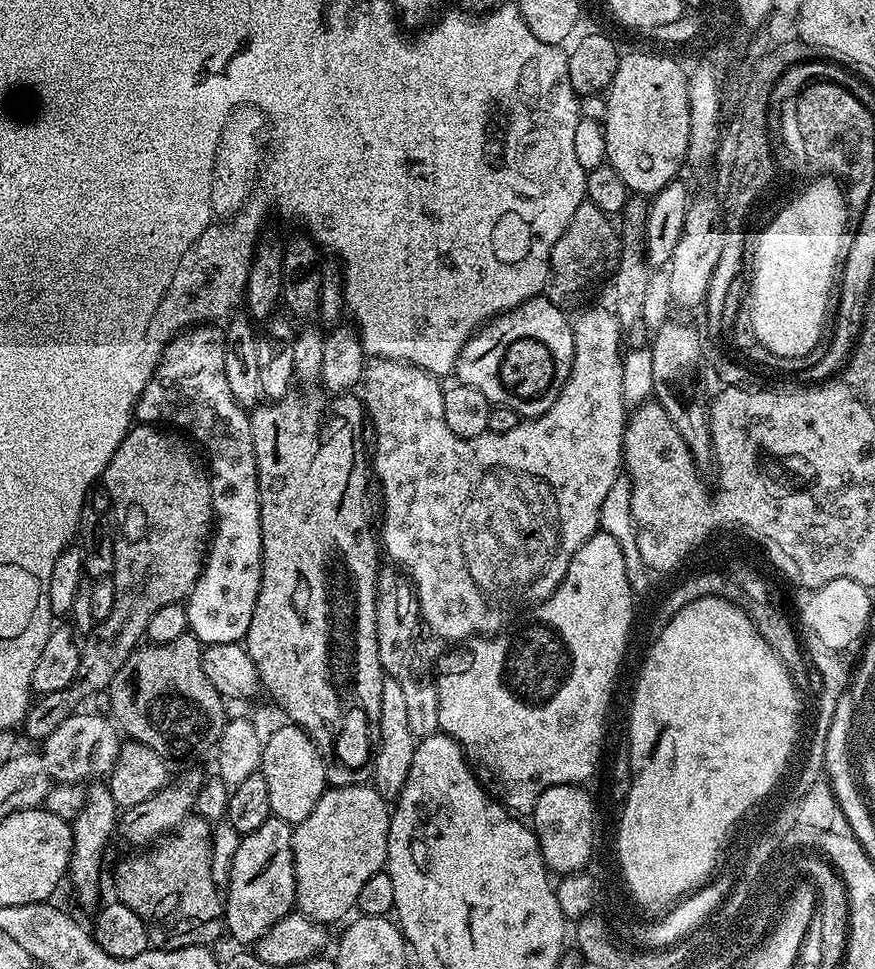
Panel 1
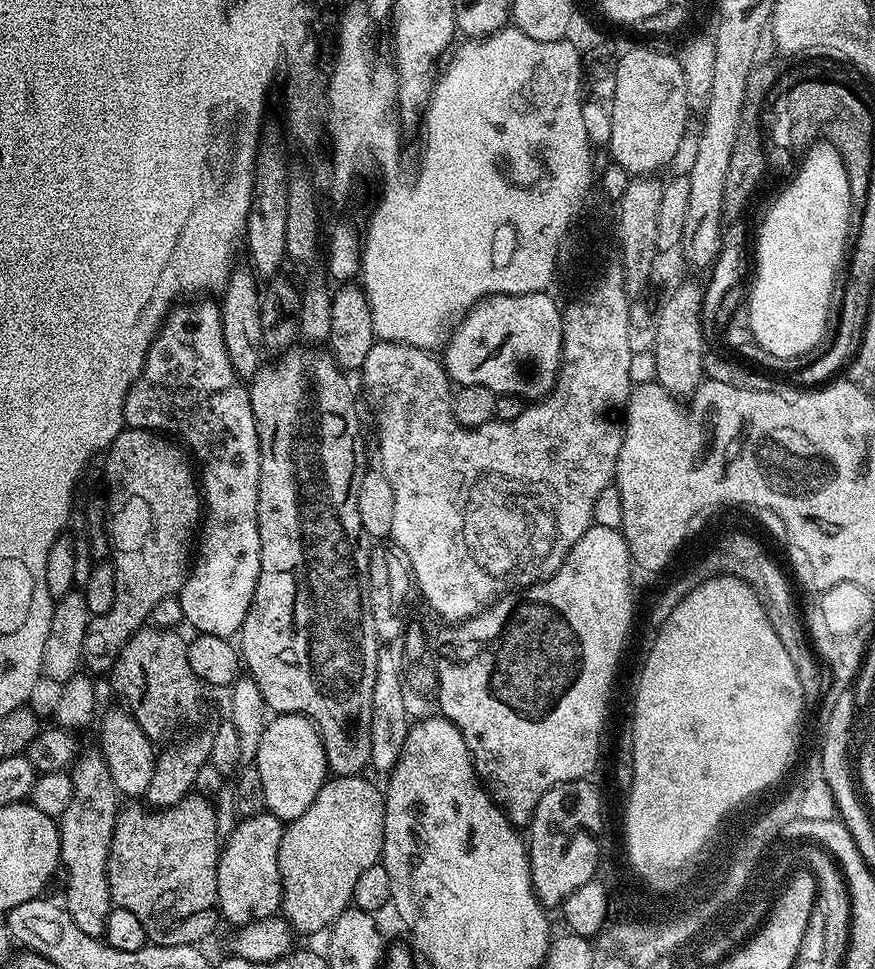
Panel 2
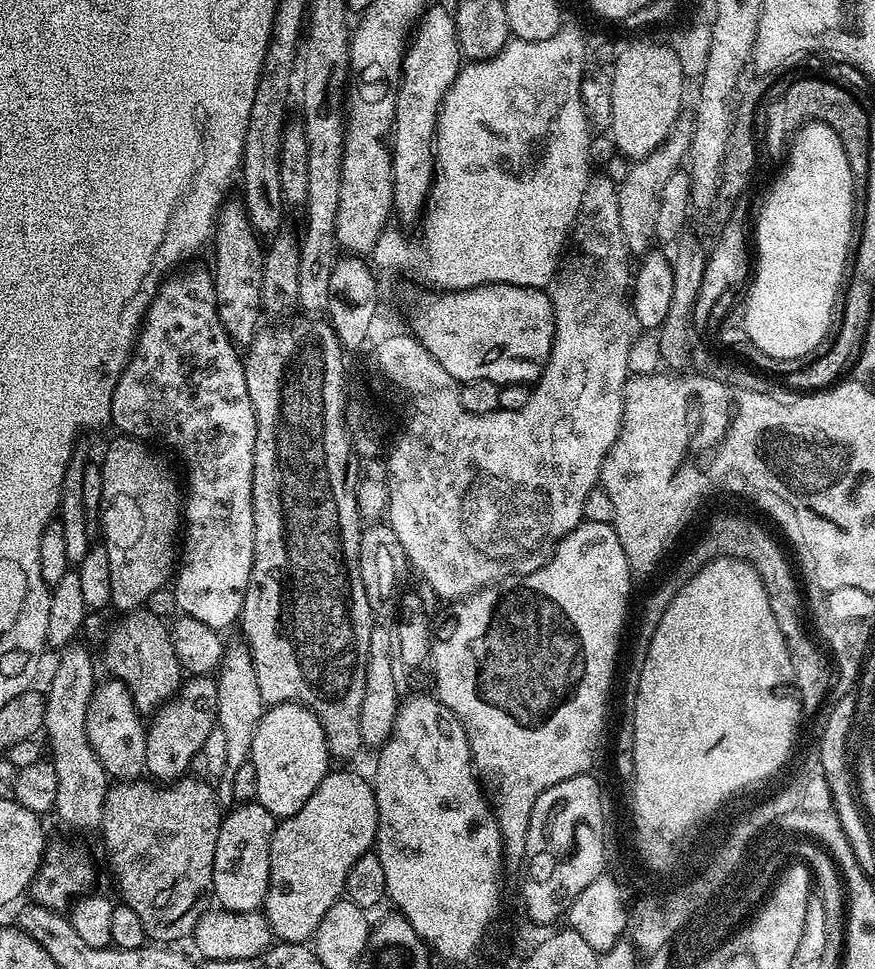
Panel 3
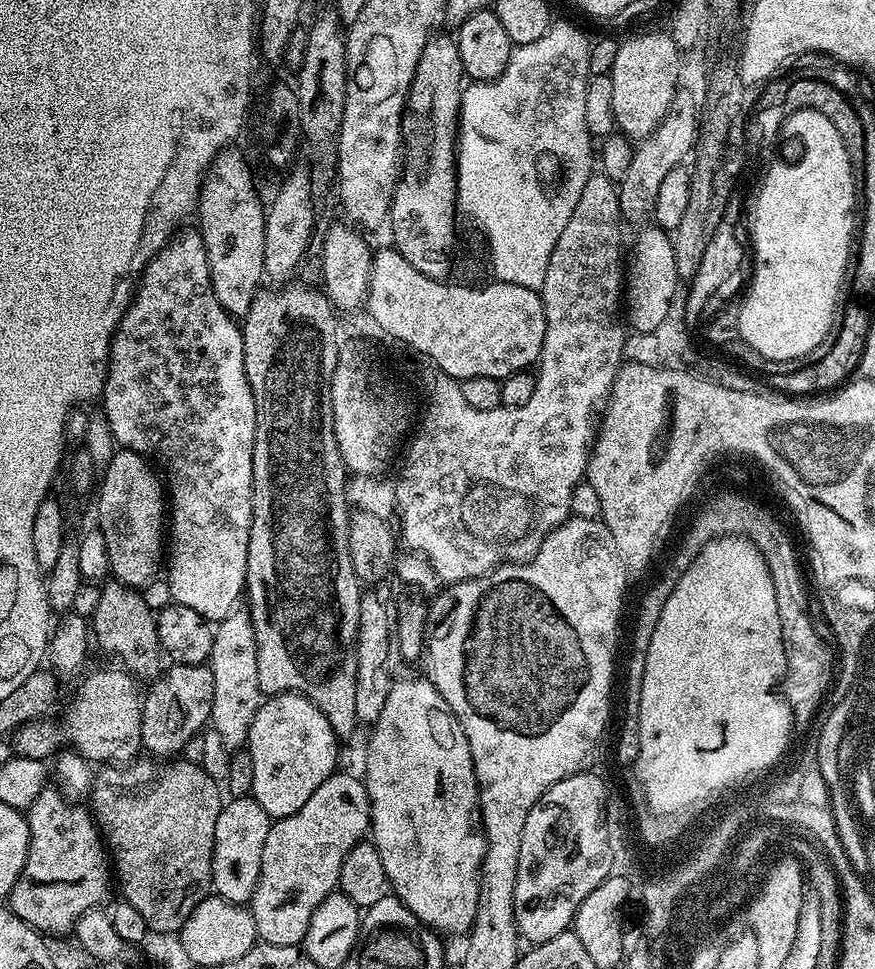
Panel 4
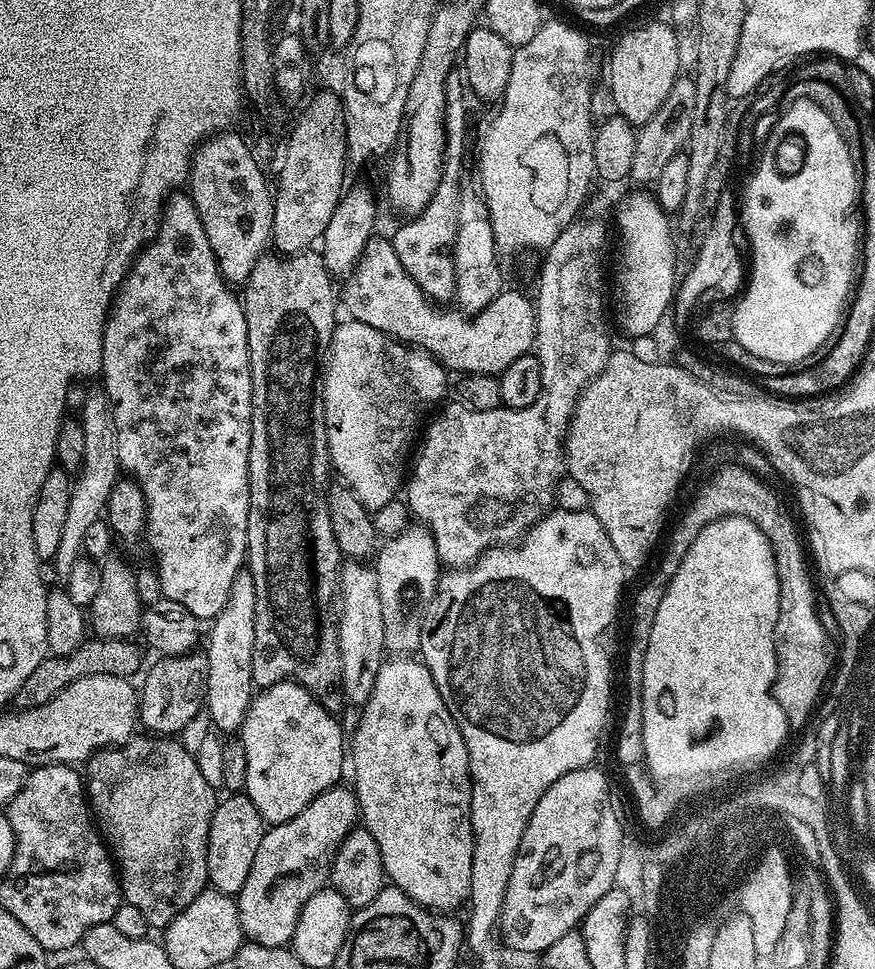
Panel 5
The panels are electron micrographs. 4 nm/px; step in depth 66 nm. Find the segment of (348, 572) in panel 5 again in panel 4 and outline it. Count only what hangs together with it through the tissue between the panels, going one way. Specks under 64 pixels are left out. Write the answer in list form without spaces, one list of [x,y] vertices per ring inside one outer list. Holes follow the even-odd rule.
[[[365,591],[360,597],[360,617],[356,635],[354,710],[357,721],[365,726],[376,723],[376,719],[382,714],[382,706],[386,706],[388,691],[394,683],[393,677],[388,677],[388,655],[393,655],[394,652],[394,624],[390,619],[389,605],[384,605],[372,592],[375,591]]]

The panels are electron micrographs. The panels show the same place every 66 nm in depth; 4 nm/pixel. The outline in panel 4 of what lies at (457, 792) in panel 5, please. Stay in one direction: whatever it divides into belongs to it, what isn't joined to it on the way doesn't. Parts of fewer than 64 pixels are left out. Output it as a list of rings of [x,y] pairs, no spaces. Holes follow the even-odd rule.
[[[397,679],[391,690],[388,691],[386,706],[382,706],[382,714],[370,728],[372,737],[368,740],[368,753],[364,756],[364,772],[362,771],[362,779],[368,791],[370,810],[372,811],[370,843],[378,850],[378,858],[382,858],[382,870],[386,874],[396,899],[402,901],[424,923],[425,928],[437,934],[445,934],[444,932],[461,932],[464,934],[471,929],[474,914],[478,910],[480,867],[488,849],[488,843],[484,837],[484,826],[480,822],[480,790],[476,783],[476,771],[472,765],[470,746],[466,742],[466,734],[462,730],[462,726],[457,722],[450,706],[446,706],[442,694],[438,694],[438,690],[433,686],[431,679],[423,679]]]

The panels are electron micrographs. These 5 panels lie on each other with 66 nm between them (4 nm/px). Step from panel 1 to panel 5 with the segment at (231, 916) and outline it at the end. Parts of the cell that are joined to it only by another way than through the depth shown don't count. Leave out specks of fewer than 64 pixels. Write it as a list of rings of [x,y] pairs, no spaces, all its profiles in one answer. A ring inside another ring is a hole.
[[[228,794],[217,803],[210,818],[208,835],[208,882],[211,887],[235,897],[242,890],[243,883],[254,863],[258,842],[262,842],[266,831],[264,819],[258,814],[254,802],[247,794]]]

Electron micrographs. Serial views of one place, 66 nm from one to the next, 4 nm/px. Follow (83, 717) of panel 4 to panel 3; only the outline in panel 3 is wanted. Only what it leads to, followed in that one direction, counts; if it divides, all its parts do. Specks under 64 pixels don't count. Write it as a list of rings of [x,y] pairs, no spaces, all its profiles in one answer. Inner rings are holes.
[[[108,678],[95,689],[89,702],[88,738],[94,754],[113,781],[135,780],[145,775],[146,724],[134,706],[130,690],[121,680]]]

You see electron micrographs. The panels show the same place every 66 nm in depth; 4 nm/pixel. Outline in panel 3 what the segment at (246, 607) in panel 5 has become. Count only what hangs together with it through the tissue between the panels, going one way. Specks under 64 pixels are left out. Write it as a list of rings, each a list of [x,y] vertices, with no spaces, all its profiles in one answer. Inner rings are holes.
[[[238,640],[236,644],[229,643],[224,652],[223,662],[218,669],[216,676],[216,685],[218,686],[218,714],[216,715],[217,725],[223,730],[226,741],[226,768],[225,775],[215,781],[216,801],[220,803],[221,809],[228,810],[236,804],[234,798],[234,778],[232,774],[237,772],[243,762],[251,757],[254,731],[257,730],[257,724],[266,711],[264,699],[259,693],[258,678],[255,677],[253,656],[249,652],[247,644]]]

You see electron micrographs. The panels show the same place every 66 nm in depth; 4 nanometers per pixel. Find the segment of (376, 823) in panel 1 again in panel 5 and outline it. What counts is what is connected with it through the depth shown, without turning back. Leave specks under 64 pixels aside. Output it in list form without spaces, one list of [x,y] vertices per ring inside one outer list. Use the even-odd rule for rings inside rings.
[[[344,787],[327,788],[322,794],[318,794],[318,798],[314,798],[314,802],[310,802],[310,806],[306,806],[306,810],[294,814],[290,822],[271,825],[265,831],[262,842],[258,842],[248,878],[236,895],[239,924],[247,941],[271,948],[291,945],[298,918],[302,914],[302,906],[306,906],[306,902],[310,902],[310,898],[314,898],[314,894],[321,892],[329,883],[332,859],[349,832],[357,827],[360,803],[356,800],[355,791],[351,787]]]

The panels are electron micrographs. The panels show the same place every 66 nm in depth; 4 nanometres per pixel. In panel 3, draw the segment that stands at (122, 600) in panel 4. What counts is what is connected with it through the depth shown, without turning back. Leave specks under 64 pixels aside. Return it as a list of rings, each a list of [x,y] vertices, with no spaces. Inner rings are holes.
[[[147,610],[130,612],[121,615],[119,619],[113,628],[111,625],[103,641],[107,675],[121,680],[128,687],[134,698],[134,706],[141,714],[155,713],[161,704],[175,697],[182,683],[182,669],[174,650],[169,625]]]

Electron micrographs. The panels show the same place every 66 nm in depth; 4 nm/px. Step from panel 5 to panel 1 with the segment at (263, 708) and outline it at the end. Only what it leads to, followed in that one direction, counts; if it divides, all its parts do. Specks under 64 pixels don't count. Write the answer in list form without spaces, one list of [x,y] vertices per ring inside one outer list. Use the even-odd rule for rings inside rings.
[[[284,722],[281,728],[274,729],[269,736],[267,733],[263,746],[260,771],[264,773],[266,786],[270,790],[272,815],[290,825],[298,825],[304,821],[306,814],[310,814],[310,810],[314,810],[318,798],[324,793],[324,759],[304,729],[291,722]]]

